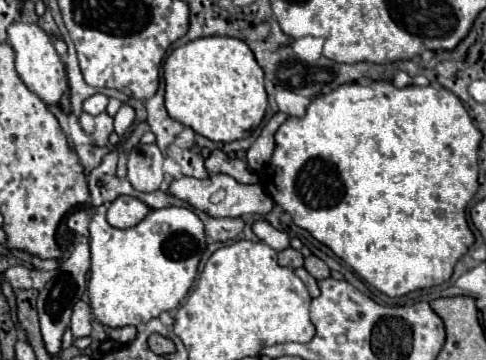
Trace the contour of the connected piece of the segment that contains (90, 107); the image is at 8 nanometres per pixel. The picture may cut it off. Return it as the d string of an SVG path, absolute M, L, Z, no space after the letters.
M93 94L91 98L87 98L87 100L83 102L83 112L91 114L91 116L97 116L97 114L105 112L107 102L109 102L109 98L107 98L105 94Z

